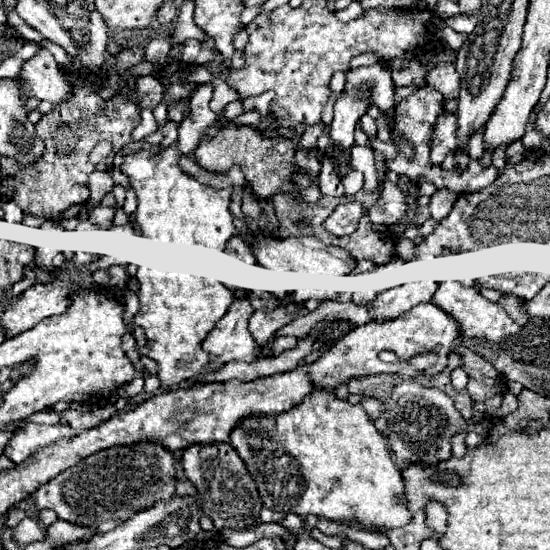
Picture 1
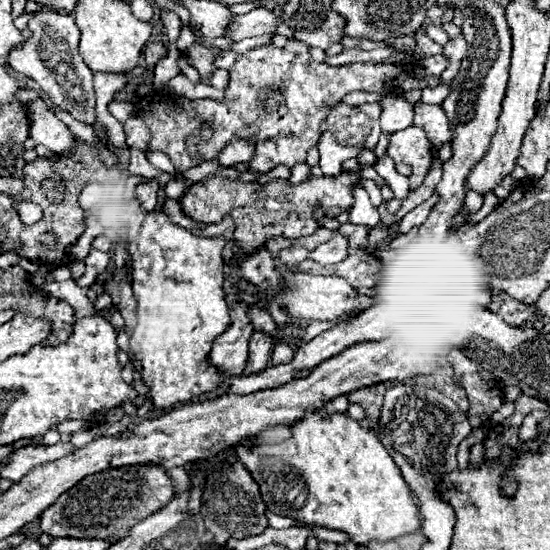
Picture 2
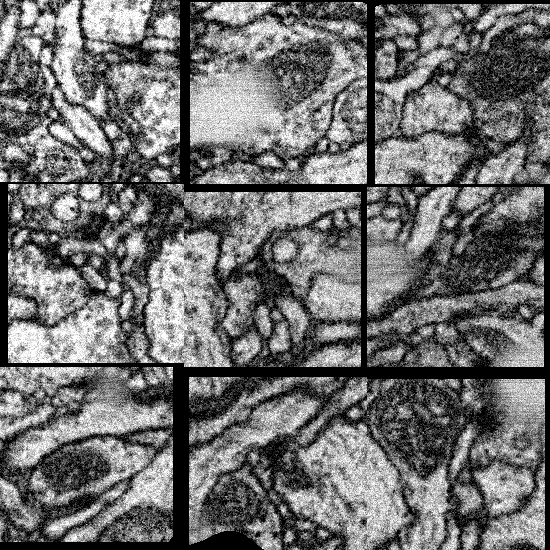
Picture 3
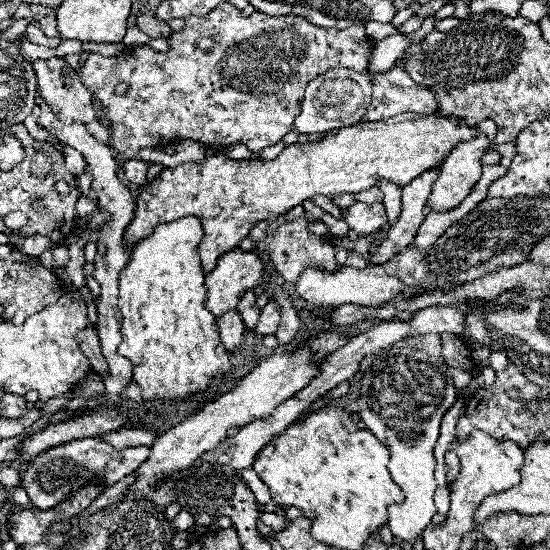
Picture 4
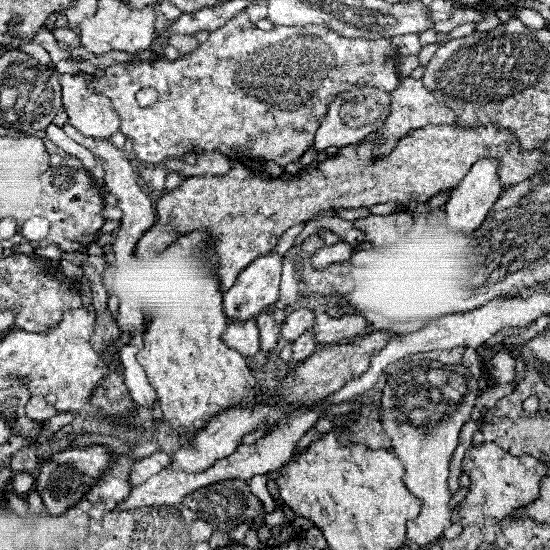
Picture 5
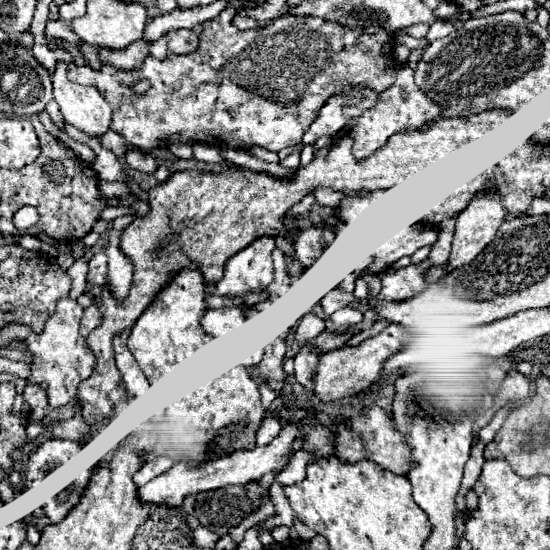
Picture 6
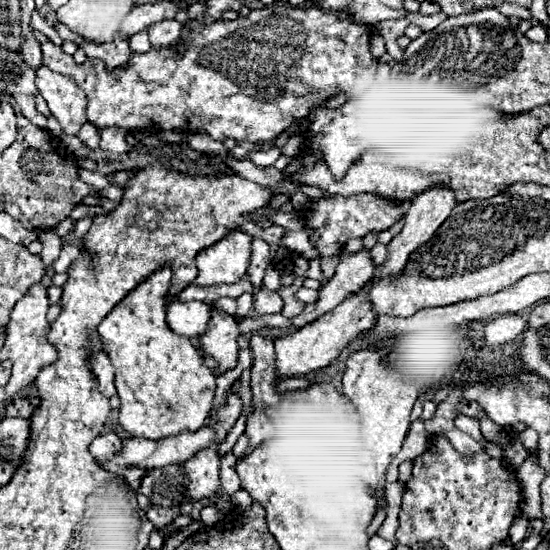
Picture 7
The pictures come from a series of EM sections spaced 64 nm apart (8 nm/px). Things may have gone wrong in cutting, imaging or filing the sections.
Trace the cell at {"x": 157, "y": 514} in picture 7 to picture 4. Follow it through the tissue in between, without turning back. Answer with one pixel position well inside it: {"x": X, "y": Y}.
{"x": 184, "y": 521}

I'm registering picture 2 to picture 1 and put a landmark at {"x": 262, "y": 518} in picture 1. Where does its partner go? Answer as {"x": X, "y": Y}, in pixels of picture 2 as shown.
{"x": 265, "y": 523}

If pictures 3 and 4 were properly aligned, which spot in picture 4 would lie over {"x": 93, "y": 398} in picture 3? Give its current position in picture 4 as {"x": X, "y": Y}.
{"x": 85, "y": 400}

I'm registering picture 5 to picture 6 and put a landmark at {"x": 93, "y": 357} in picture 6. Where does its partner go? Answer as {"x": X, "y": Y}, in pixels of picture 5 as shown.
{"x": 101, "y": 368}

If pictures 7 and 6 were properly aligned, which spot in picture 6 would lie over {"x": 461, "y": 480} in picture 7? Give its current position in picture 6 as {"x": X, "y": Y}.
{"x": 523, "y": 504}

